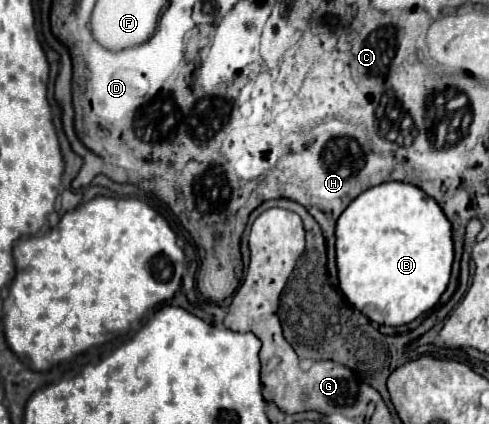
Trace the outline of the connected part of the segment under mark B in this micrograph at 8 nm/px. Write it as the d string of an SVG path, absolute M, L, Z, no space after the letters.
M384 182L354 198L336 222L336 264L342 294L370 320L386 326L410 324L436 306L454 262L452 228L436 200L406 182Z

